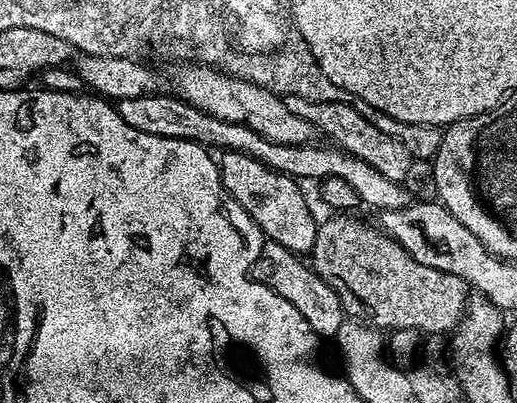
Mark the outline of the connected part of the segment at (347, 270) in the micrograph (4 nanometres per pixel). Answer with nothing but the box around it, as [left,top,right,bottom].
[310,214,470,336]

